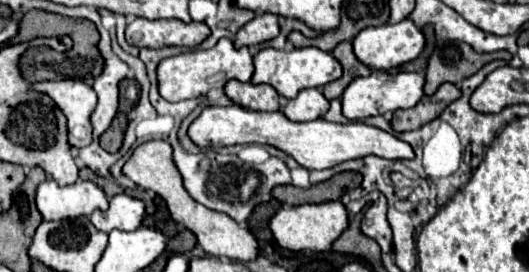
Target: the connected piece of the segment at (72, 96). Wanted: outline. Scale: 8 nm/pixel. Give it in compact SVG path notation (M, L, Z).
M64 79L64 81L42 81L34 83L32 87L36 87L36 91L52 95L54 103L64 111L64 115L68 117L70 143L74 147L86 147L92 143L90 117L98 103L98 95L92 89L92 85L76 79Z

